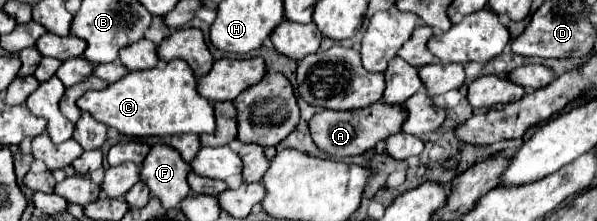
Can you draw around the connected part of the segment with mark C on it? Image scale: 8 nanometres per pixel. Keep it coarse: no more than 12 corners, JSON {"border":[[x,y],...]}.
{"border":[[178,59],[130,71],[78,107],[136,139],[216,129]]}

